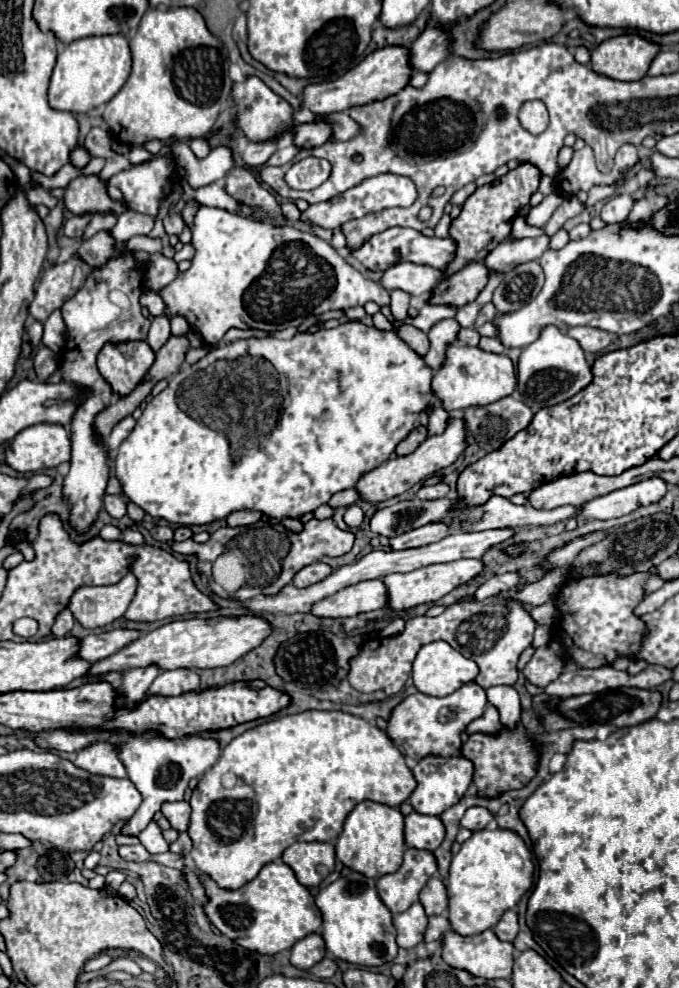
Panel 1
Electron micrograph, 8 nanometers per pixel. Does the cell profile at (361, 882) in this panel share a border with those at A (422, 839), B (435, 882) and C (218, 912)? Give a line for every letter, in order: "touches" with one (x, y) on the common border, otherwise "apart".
A: apart
B: apart
C: touches (320, 913)

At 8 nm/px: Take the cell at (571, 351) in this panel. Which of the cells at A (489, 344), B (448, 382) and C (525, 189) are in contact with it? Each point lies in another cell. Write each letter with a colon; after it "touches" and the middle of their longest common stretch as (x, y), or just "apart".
A: apart
B: touches (516, 373)
C: apart

